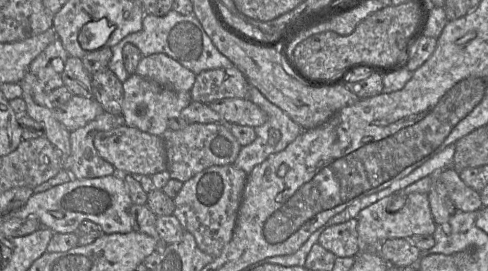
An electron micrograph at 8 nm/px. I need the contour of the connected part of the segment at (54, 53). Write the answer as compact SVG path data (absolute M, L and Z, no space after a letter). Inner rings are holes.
M56 38L32 61L28 71L37 77L48 93L63 86L61 73L68 57L60 39Z

